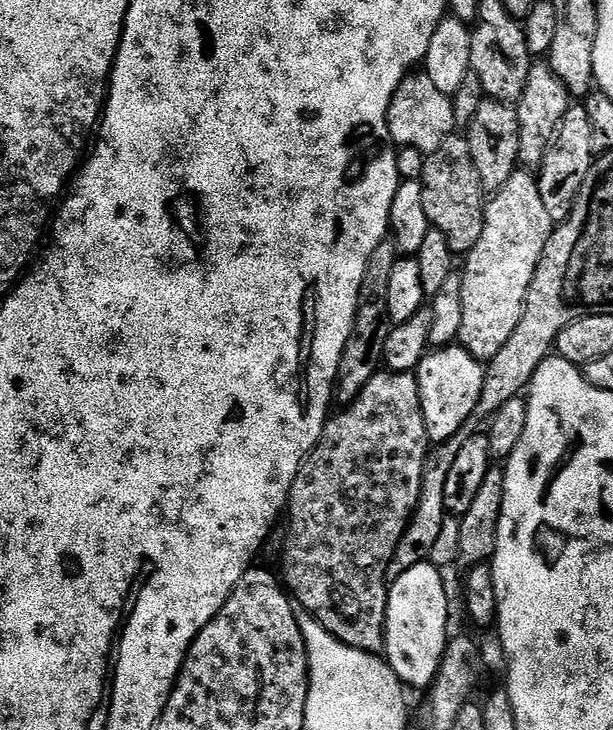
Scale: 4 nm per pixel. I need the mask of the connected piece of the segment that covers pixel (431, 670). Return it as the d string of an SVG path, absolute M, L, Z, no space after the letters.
M432 562L410 566L406 574L391 581L384 623L383 655L400 683L409 689L427 689L438 674L449 639L448 592L439 570Z

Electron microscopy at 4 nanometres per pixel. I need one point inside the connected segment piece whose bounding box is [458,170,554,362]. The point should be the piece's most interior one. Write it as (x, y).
(496, 278)

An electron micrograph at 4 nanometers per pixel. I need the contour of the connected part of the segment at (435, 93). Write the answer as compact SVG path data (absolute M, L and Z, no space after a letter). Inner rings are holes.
M416 70L405 76L398 90L394 90L388 111L388 129L393 145L413 148L427 154L438 150L438 146L442 146L442 142L446 142L457 128L452 97L442 94L442 90L434 86L434 82L423 70Z

